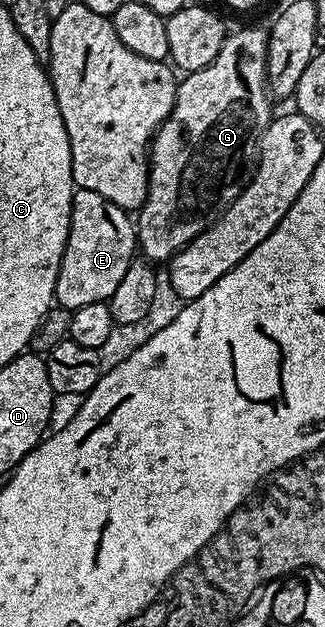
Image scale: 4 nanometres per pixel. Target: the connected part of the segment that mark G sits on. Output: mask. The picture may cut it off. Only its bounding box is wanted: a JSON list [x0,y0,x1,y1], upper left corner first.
[135,27,275,262]

